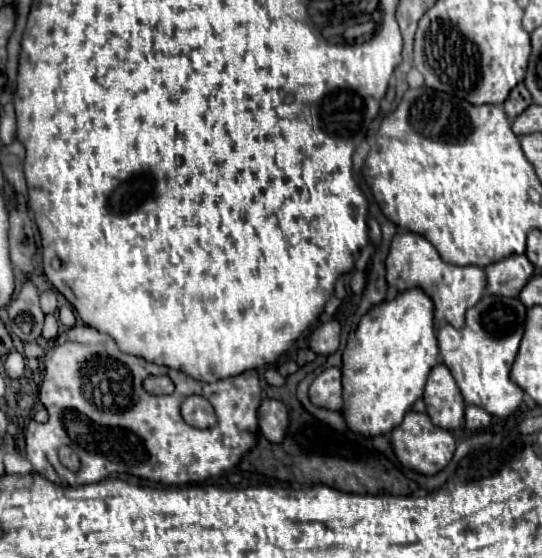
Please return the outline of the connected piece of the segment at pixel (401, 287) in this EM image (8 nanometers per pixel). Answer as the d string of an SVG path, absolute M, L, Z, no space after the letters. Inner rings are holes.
M399 232L393 236L385 266L387 266L385 278L391 288L395 288L397 292L421 288L433 300L435 318L449 322L457 330L465 326L465 310L469 310L469 306L475 306L485 290L485 274L481 268L453 266L443 262L429 240L411 232Z

